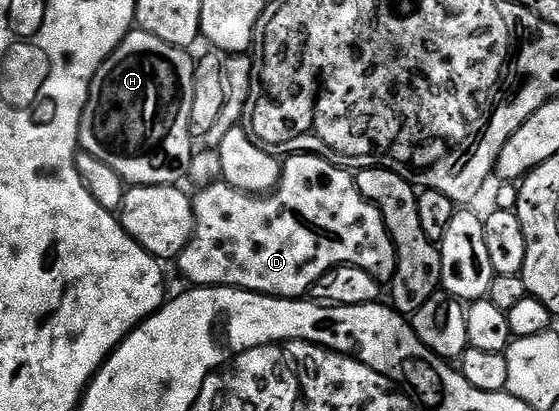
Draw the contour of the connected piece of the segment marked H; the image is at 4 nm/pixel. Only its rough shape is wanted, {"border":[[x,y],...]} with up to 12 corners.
{"border":[[133,29],[92,78],[83,153],[175,186],[196,63]]}

